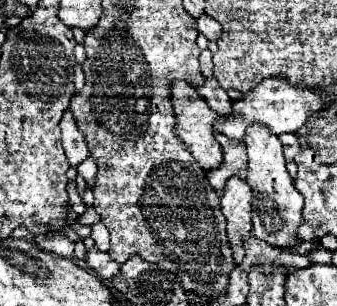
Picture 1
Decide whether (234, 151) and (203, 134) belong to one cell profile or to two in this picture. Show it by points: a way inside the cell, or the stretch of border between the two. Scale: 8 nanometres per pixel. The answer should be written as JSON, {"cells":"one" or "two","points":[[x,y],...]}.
{"cells":"two","points":[[207,172],[218,169],[221,166],[221,163],[223,163],[223,148],[221,147],[221,144],[215,139],[214,131]]}

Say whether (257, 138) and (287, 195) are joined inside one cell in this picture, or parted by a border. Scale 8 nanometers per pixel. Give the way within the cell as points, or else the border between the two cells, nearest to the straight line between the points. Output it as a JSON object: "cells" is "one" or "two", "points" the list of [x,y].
{"cells":"one","points":[[270,160],[280,180]]}

